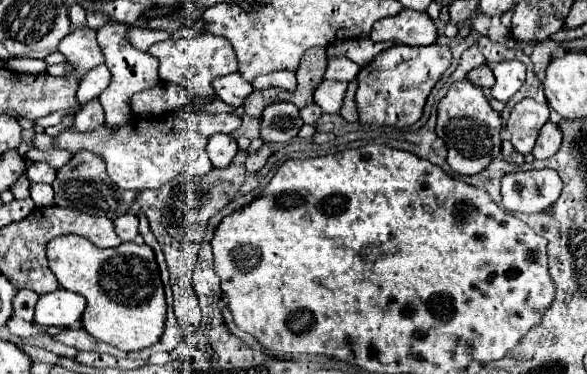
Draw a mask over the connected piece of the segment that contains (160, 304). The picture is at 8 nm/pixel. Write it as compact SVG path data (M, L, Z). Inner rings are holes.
M59 236L47 244L47 258L59 284L87 300L81 326L93 338L125 352L159 342L165 330L167 304L155 254L147 244L97 248L81 236Z

